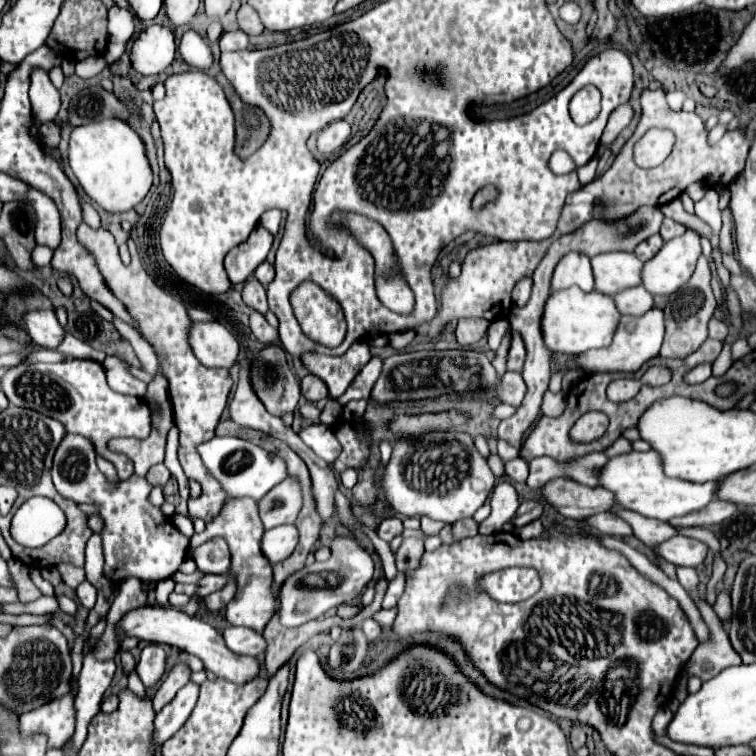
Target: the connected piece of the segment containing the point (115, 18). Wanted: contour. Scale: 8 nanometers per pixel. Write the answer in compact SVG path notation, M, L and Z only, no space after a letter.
M113 4L109 8L109 36L111 40L127 40L133 36L135 32L135 14L131 12L131 8L119 8L117 4Z

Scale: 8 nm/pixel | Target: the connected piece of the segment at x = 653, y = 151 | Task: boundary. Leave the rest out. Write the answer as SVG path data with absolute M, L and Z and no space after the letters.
M649 130L634 146L634 161L645 160L645 162L637 162L637 166L641 166L641 168L659 166L669 156L673 142L675 142L673 132Z

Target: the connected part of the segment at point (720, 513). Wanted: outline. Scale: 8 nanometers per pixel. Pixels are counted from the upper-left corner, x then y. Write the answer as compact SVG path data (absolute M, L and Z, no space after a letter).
M713 500L711 504L707 504L707 508L699 510L699 512L691 512L687 516L675 518L669 524L675 528L685 528L685 526L713 526L713 524L721 524L723 520L729 520L735 514L737 506L727 502L727 500Z

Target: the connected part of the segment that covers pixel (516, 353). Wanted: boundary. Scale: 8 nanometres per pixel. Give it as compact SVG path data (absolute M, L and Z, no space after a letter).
M511 330L511 346L507 354L507 371L516 371L521 373L525 361L525 346L523 338Z

